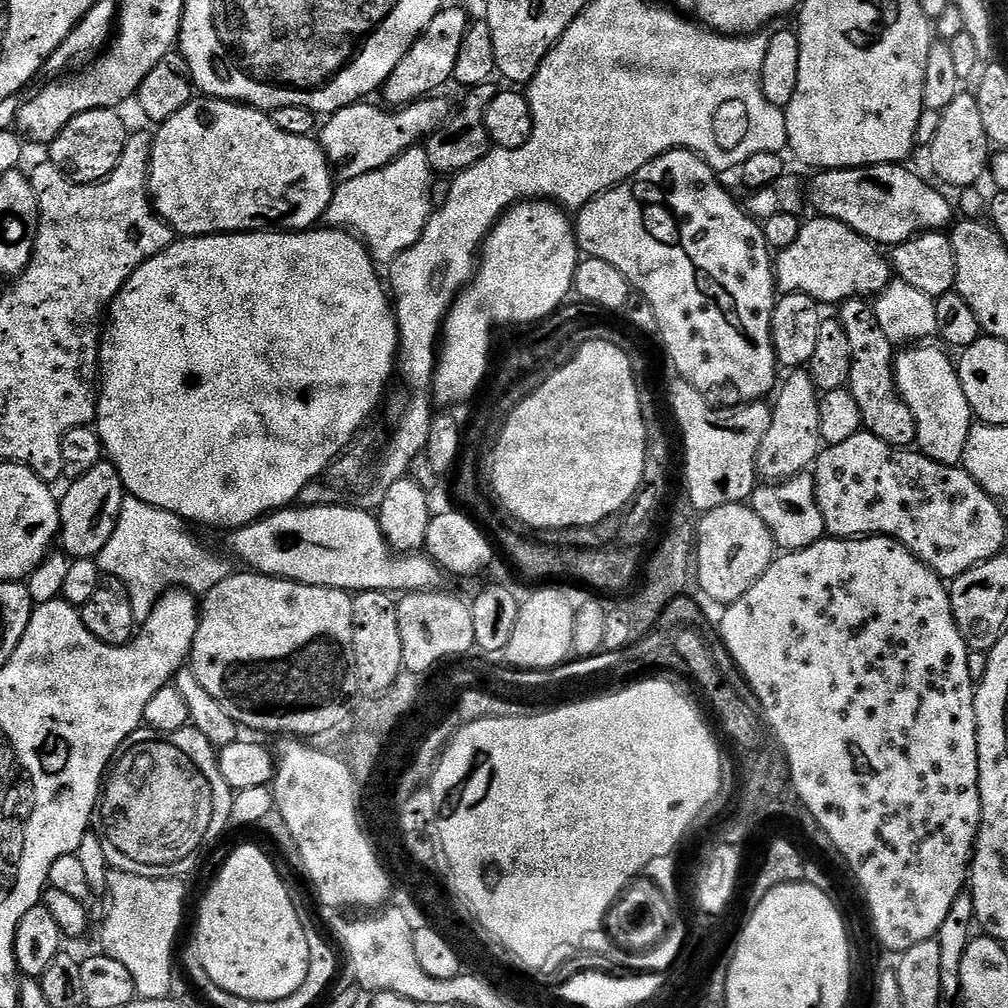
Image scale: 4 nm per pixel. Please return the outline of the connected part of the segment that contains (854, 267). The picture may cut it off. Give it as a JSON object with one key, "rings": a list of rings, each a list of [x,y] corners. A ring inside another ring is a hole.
{"rings":[[[817,215],[816,220],[801,223],[800,233],[794,246],[779,249],[778,255],[774,260],[776,269],[776,282],[781,293],[801,292],[810,298],[814,298],[821,306],[839,306],[845,300],[854,300],[857,298],[875,298],[892,283],[894,273],[889,257],[884,256],[879,247],[872,241],[865,238],[862,234],[858,234],[854,230],[850,230],[850,226],[846,226],[842,222],[838,222],[834,218],[826,218]]]}

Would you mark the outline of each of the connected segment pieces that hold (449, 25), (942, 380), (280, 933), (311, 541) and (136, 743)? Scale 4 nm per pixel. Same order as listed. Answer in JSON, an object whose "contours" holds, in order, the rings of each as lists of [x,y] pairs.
{"contours":[[[[445,6],[426,26],[426,30],[410,46],[410,50],[394,66],[394,74],[384,83],[382,89],[383,103],[393,109],[403,108],[405,104],[413,104],[416,100],[431,97],[444,83],[449,83],[454,74],[454,62],[458,62],[458,50],[462,46],[462,38],[468,33],[470,17],[460,8]]],[[[920,342],[915,346],[905,347],[901,351],[904,353],[901,356],[899,353],[894,360],[896,390],[914,414],[915,447],[934,462],[956,466],[963,461],[966,440],[970,438],[974,417],[970,402],[966,402],[966,394],[962,390],[953,357],[951,360],[947,356],[949,353],[943,347],[940,348],[935,348],[932,342]]],[[[244,844],[228,861],[224,864],[224,869],[216,876],[216,881],[208,888],[208,893],[204,896],[204,901],[200,904],[200,917],[196,920],[196,948],[194,955],[202,958],[202,970],[206,970],[206,974],[210,974],[210,982],[214,982],[214,986],[222,986],[222,990],[226,990],[226,994],[234,994],[238,998],[246,998],[247,1000],[257,1000],[258,1002],[270,1002],[278,998],[290,998],[290,994],[294,994],[302,986],[302,982],[306,982],[306,974],[310,966],[310,946],[306,942],[306,934],[304,933],[304,920],[302,916],[296,913],[296,904],[292,901],[292,896],[288,893],[288,888],[284,885],[284,880],[280,877],[278,869],[272,865],[272,860],[260,848],[255,848],[252,844]]],[[[343,503],[323,504],[322,506],[314,506],[313,508],[305,508],[303,506],[289,506],[280,509],[279,512],[269,512],[263,520],[256,520],[253,524],[247,524],[245,528],[237,528],[231,533],[232,536],[232,552],[231,555],[237,561],[241,560],[241,565],[247,566],[249,569],[255,570],[261,576],[277,576],[279,580],[297,580],[299,584],[306,586],[322,586],[323,588],[337,588],[349,594],[357,592],[391,592],[393,594],[407,594],[409,592],[430,592],[441,587],[440,584],[446,580],[445,573],[441,572],[429,556],[426,554],[397,554],[393,552],[392,547],[386,542],[386,538],[380,529],[380,521],[375,515],[372,516],[363,507],[360,508],[343,508]]],[[[191,726],[173,732],[153,732],[141,730],[129,736],[111,765],[106,776],[106,783],[102,788],[102,799],[98,804],[98,824],[100,820],[100,844],[104,847],[104,856],[112,863],[111,867],[117,872],[129,872],[146,878],[158,878],[159,880],[178,880],[188,878],[188,875],[200,864],[200,855],[219,838],[224,832],[224,827],[229,827],[232,818],[232,801],[234,793],[232,788],[222,776],[220,758],[217,749],[198,729]]]]}

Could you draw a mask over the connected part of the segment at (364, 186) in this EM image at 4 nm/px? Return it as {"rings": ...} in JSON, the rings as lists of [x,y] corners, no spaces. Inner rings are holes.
{"rings":[[[427,147],[407,148],[394,162],[390,162],[370,174],[362,174],[362,178],[339,181],[330,198],[330,206],[326,210],[323,223],[329,228],[347,230],[359,236],[368,251],[371,252],[373,260],[390,262],[394,258],[398,258],[398,254],[410,250],[410,246],[414,246],[418,242],[418,238],[422,238],[422,234],[426,230],[426,222],[432,217],[434,211],[432,206],[433,183],[434,173],[428,161]]]}

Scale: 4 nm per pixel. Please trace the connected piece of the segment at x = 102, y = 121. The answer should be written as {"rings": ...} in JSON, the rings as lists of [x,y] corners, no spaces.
{"rings":[[[117,109],[87,110],[86,113],[78,114],[54,138],[47,149],[47,159],[63,176],[73,180],[75,184],[96,184],[100,180],[105,180],[118,166],[122,150],[126,150],[129,135]]]}

